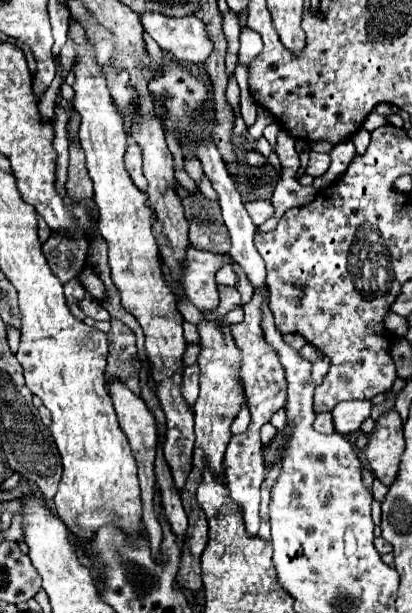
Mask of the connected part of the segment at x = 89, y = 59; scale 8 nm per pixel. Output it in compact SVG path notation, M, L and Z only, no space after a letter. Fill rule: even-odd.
M72 20L68 38L76 44L74 56L74 110L80 114L80 144L86 152L86 168L94 182L94 202L98 206L100 234L108 242L108 260L112 268L112 280L122 296L122 308L130 312L144 330L146 352L152 366L152 378L156 380L156 392L160 406L166 414L166 442L162 446L164 458L172 470L174 486L180 490L192 466L194 448L194 414L182 398L182 354L186 340L182 332L182 316L176 310L172 290L162 280L160 250L152 236L152 210L146 206L146 194L140 192L124 168L124 154L128 148L128 136L124 120L106 86L106 76L96 60L96 52L88 44L86 30Z

